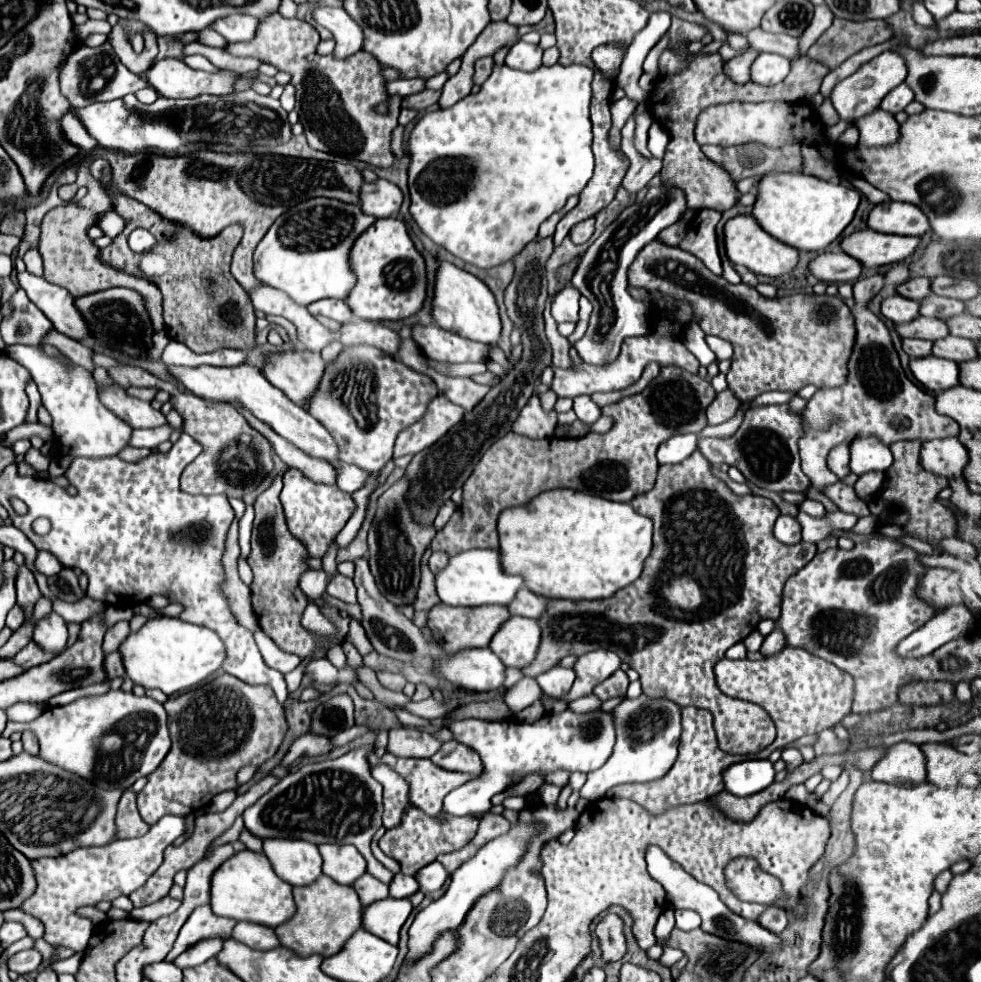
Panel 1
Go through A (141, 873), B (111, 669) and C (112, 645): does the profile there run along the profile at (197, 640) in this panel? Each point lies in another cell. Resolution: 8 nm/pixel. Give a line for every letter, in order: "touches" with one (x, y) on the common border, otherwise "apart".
A: apart
B: touches (122, 662)
C: touches (123, 640)

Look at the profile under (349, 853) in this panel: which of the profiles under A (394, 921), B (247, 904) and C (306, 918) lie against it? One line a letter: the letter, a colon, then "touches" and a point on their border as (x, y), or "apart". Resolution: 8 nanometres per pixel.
A: apart
B: apart
C: touches (335, 880)

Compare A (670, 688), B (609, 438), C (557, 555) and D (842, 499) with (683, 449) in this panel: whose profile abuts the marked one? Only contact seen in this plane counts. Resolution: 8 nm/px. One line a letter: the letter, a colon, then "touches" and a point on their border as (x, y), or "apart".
A: touches (680, 461)
B: touches (668, 438)
C: apart
D: apart

